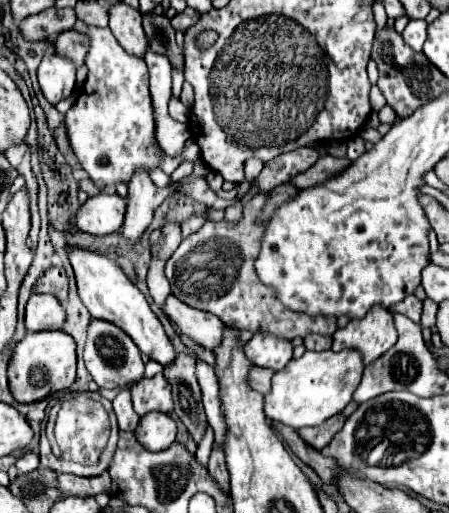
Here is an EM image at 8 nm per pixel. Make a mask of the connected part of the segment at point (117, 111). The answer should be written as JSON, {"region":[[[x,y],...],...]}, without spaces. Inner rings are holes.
{"region":[[[77,20],[73,30],[89,38],[89,52],[85,58],[89,76],[77,102],[65,114],[65,128],[71,150],[89,178],[97,186],[103,184],[105,188],[111,188],[119,182],[129,184],[137,170],[153,172],[155,168],[161,168],[165,174],[171,174],[183,160],[197,160],[199,148],[193,140],[185,142],[179,156],[169,156],[159,146],[145,60],[125,52],[109,28],[95,28]]]}

